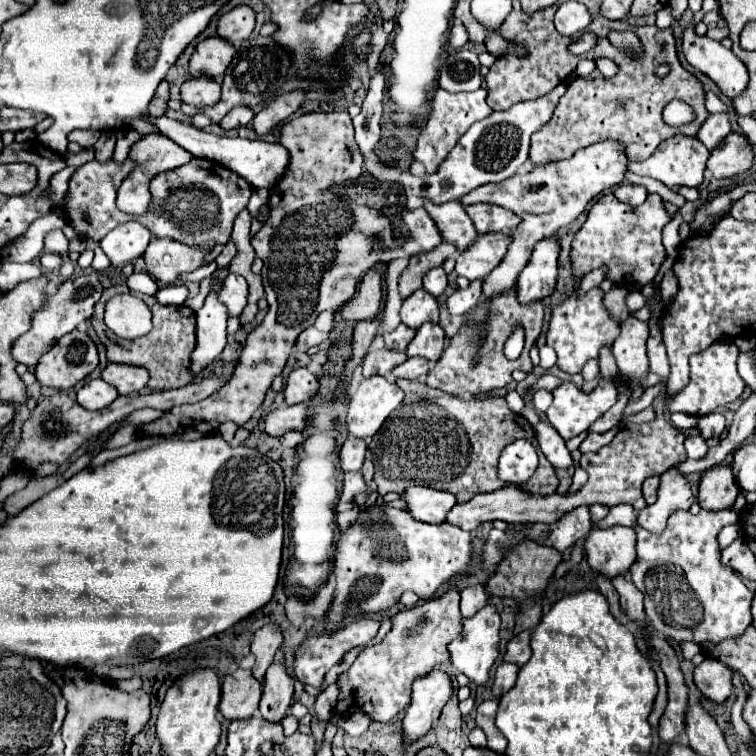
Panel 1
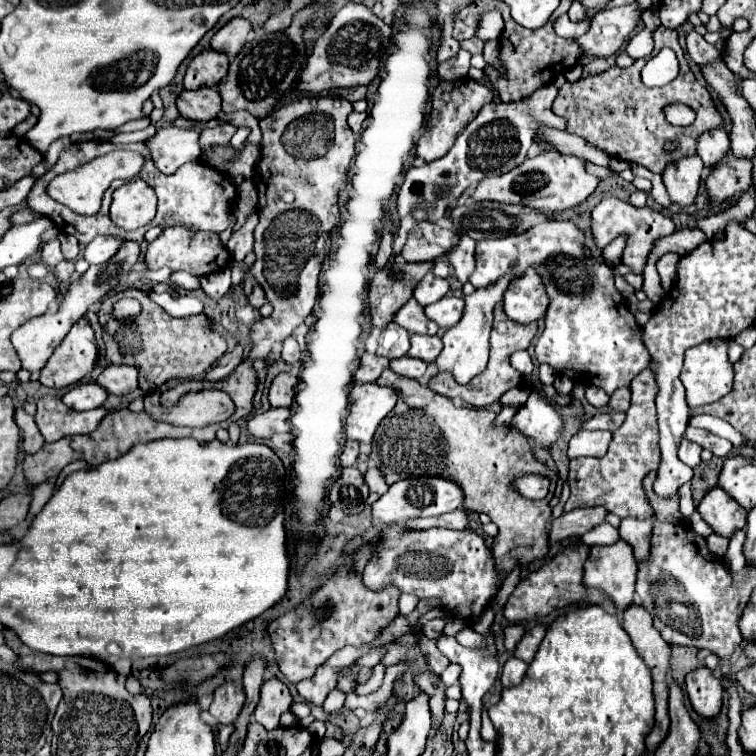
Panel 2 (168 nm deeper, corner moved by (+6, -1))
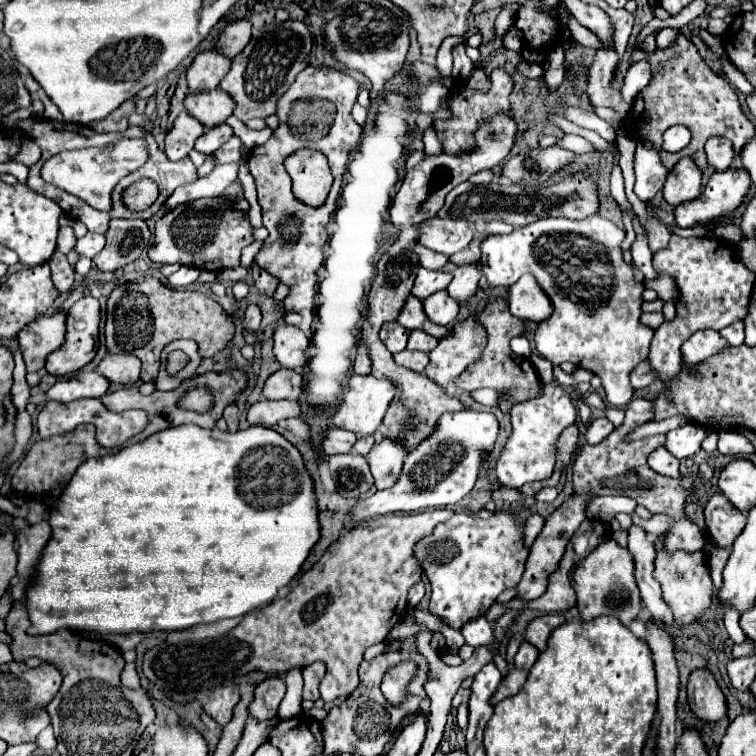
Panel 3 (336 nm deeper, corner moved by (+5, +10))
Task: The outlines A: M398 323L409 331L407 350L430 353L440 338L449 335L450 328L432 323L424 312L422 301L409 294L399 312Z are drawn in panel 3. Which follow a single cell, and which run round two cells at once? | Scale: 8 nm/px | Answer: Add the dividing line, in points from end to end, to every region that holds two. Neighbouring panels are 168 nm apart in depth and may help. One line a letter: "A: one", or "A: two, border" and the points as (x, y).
A: two, border (409, 331), (416, 328), (422, 329), (438, 339)

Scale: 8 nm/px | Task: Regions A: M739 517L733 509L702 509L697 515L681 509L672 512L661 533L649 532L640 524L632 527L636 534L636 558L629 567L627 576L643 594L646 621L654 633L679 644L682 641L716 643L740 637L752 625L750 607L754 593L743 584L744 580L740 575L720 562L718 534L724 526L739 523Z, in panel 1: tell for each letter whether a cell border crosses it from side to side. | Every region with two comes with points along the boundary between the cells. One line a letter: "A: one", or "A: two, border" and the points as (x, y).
A: one

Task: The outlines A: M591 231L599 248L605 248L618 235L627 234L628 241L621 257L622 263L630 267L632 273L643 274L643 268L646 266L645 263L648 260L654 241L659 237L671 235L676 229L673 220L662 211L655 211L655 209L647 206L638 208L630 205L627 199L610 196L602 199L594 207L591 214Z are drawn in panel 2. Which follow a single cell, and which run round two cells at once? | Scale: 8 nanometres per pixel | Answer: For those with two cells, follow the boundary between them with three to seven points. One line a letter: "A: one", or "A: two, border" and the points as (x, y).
A: one

